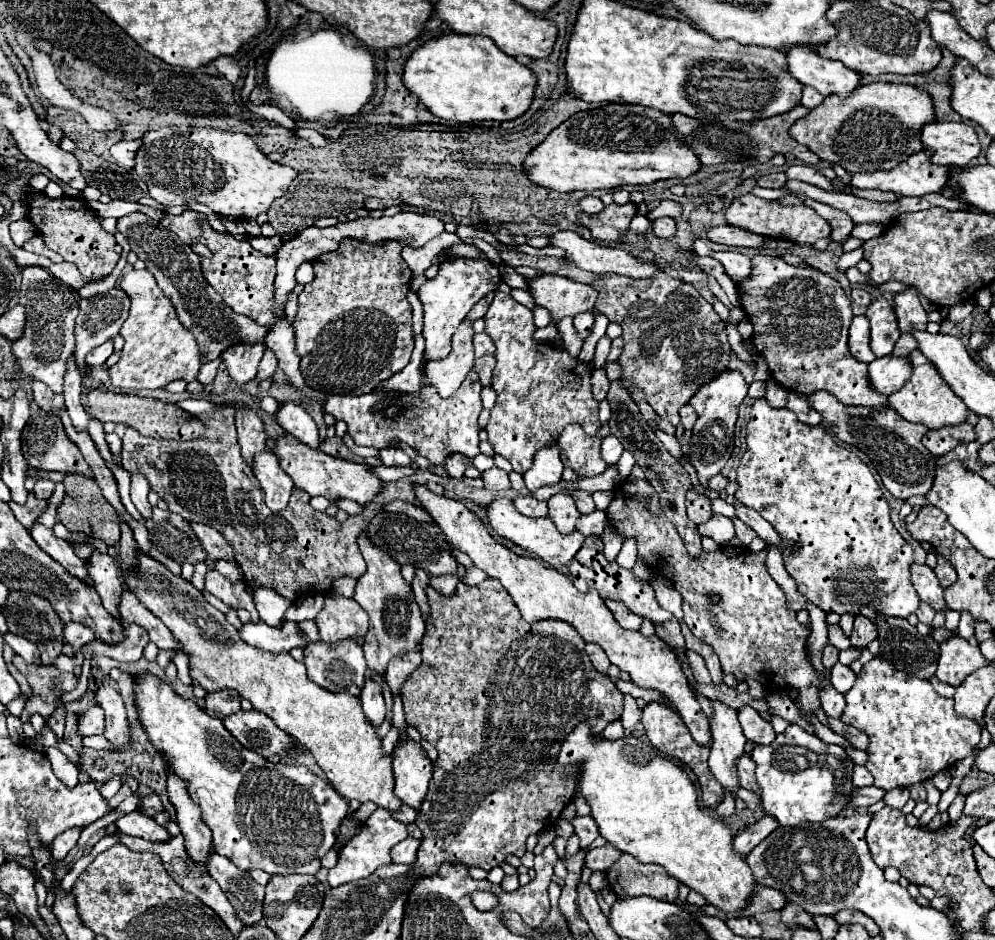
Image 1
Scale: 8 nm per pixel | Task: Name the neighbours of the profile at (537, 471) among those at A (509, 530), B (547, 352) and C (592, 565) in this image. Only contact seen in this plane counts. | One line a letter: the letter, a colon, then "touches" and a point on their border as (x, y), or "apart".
A: apart
B: touches (534, 455)
C: apart

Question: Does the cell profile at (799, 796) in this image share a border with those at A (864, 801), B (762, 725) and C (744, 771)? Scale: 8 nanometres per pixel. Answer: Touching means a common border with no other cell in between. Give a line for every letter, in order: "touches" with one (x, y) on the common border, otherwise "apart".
A: touches (850, 799)
B: touches (768, 743)
C: touches (754, 773)

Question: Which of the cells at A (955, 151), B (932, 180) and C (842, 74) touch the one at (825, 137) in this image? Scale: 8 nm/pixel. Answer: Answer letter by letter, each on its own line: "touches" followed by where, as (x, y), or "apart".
A: touches (920, 134)
B: touches (885, 169)
C: touches (840, 95)

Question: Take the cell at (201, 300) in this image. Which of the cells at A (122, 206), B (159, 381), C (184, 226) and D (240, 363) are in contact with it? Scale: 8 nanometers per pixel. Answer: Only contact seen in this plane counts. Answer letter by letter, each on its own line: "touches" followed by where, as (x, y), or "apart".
A: touches (128, 214)
B: touches (176, 313)
C: touches (224, 301)
D: touches (241, 343)

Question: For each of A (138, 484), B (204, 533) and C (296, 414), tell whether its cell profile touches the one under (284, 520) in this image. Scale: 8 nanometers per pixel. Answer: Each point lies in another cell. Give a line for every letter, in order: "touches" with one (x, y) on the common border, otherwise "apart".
A: touches (145, 478)
B: touches (221, 533)
C: apart

